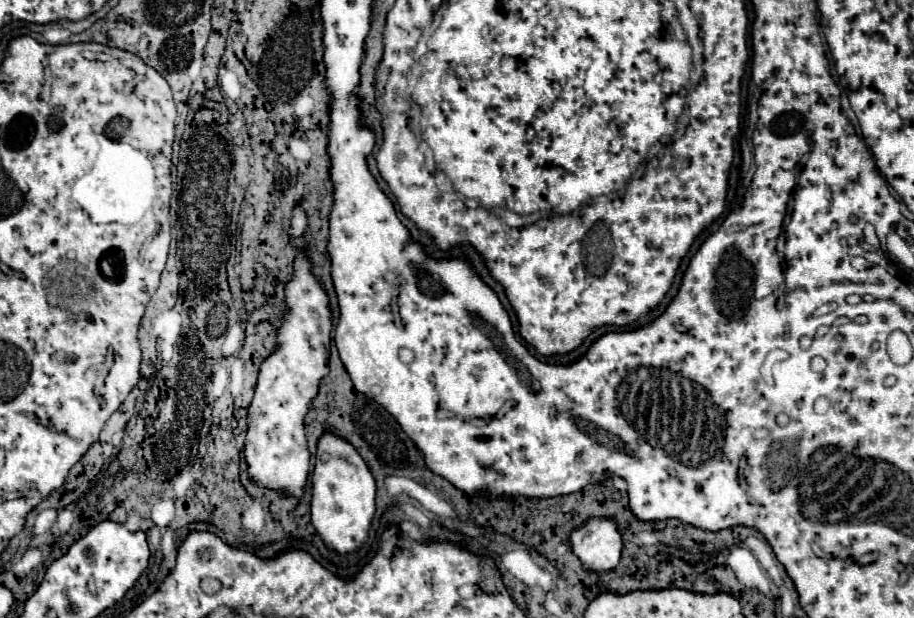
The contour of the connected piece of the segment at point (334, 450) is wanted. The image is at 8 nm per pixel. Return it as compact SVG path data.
M325 433L317 445L317 465L313 471L311 499L311 523L321 535L325 547L333 549L339 555L349 555L367 541L375 515L375 493L375 479L365 461L359 457L357 449L341 437Z

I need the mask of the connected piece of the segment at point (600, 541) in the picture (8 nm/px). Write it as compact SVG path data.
M593 517L569 537L571 551L587 571L611 571L621 557L621 535L613 519Z

